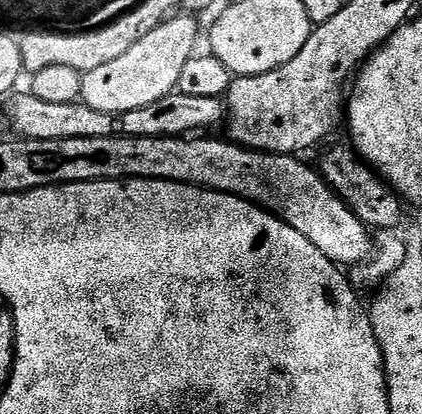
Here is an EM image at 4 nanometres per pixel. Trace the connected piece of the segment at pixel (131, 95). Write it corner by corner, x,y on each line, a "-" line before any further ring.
171,16
162,22
156,28
152,28
152,32
148,32
148,36
144,36
144,40
132,44
132,48
128,48
128,52
124,52
124,56
103,64
100,68
92,68
85,71
82,75
82,96
80,101
88,108
96,108
96,112
132,112
132,108
145,108
147,104
156,104
156,100
160,100
164,96
175,93
180,80
180,72
184,69
184,64
188,64
188,60
194,57
198,42
198,21
194,16

